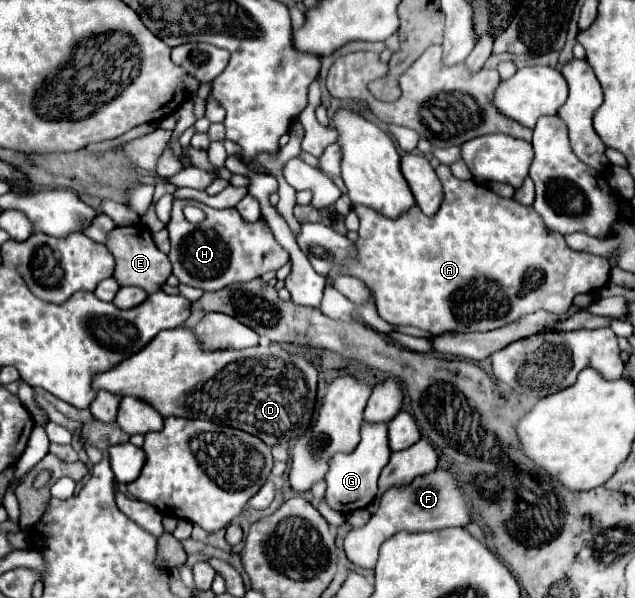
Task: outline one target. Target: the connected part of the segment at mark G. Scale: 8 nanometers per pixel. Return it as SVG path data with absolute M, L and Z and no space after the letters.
M363 422L359 446L349 454L335 454L335 458L331 458L329 462L329 472L325 476L327 480L325 498L329 506L341 514L367 508L377 494L377 480L383 466L387 466L389 458L391 458L391 448L389 448L389 438L387 438L387 424Z

